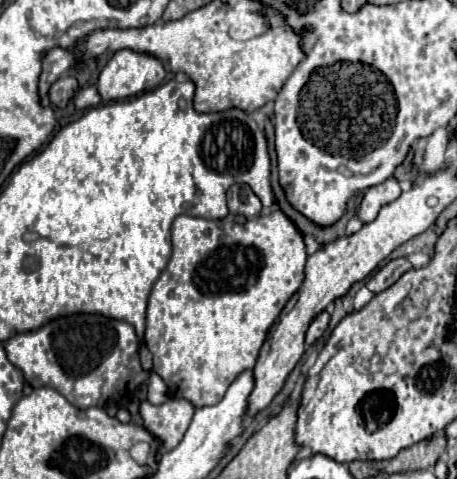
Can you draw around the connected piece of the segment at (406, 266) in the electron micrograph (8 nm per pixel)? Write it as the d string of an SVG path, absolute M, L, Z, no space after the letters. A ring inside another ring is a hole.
M402 256L402 258L394 258L394 260L390 260L384 268L380 268L374 276L370 276L370 280L366 282L366 286L374 292L374 294L378 294L378 292L382 292L382 290L386 290L388 286L392 286L406 270L410 270L412 268L412 264L410 264L410 260L406 258L406 256Z

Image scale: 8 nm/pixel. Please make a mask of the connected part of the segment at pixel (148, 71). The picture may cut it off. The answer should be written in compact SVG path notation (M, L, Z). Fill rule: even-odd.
M118 50L102 68L96 88L104 102L122 100L156 88L166 72L158 58L132 50Z

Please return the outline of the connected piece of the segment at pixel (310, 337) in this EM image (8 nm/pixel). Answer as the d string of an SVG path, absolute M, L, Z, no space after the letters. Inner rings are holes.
M326 310L320 312L320 316L316 316L316 320L312 320L312 324L308 326L308 332L306 332L306 346L312 346L324 334L328 320L330 320L330 314Z

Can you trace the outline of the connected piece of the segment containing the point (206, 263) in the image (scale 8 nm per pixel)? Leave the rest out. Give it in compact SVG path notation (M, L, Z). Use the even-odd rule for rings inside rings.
M278 210L278 214L272 216L258 216L252 220L246 220L244 224L232 224L226 220L214 222L214 220L206 220L206 218L194 218L194 216L178 216L172 222L172 258L164 270L164 276L160 276L152 288L150 300L148 300L148 316L146 316L146 346L152 352L152 370L164 380L164 384L168 386L170 394L176 398L184 398L188 400L194 408L202 408L202 406L212 406L218 404L224 396L224 392L228 390L228 386L232 384L232 380L236 380L236 376L240 376L240 372L254 368L260 346L266 338L268 328L274 324L274 320L278 318L278 314L282 312L284 304L290 300L290 296L300 288L302 278L304 278L304 262L306 262L306 244L302 234L298 232L298 228L292 224L292 220Z

